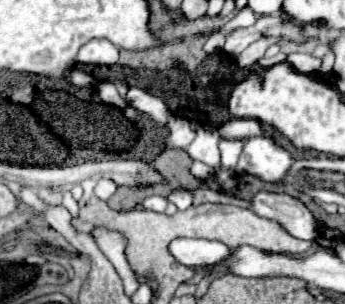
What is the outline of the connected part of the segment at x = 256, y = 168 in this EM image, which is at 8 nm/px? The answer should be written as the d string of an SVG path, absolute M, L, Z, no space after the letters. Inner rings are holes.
M252 137L242 149L236 171L256 175L272 185L282 185L292 163L292 155L270 137Z

